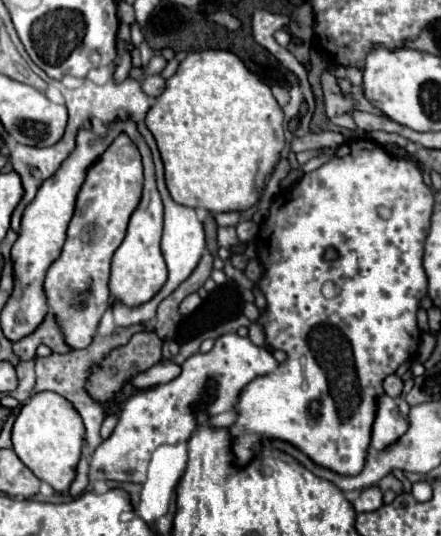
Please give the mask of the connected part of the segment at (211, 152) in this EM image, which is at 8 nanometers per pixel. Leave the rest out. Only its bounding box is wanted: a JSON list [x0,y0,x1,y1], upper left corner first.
[145,49,285,213]

